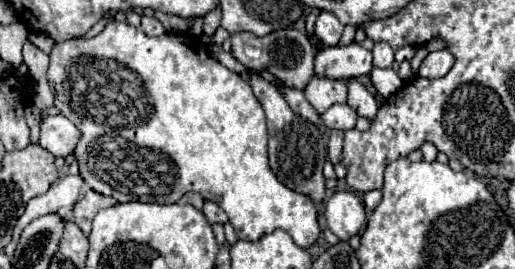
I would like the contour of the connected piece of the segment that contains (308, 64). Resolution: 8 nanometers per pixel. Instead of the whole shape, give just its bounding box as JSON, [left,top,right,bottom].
[232,28,314,90]

